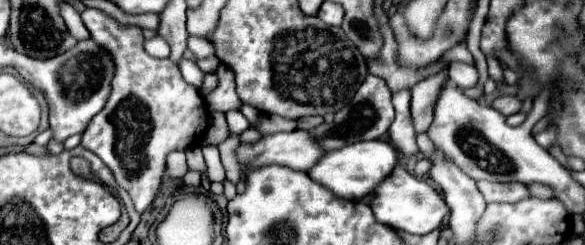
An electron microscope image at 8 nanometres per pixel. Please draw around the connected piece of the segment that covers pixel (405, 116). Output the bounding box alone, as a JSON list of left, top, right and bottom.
[388,90,418,156]

